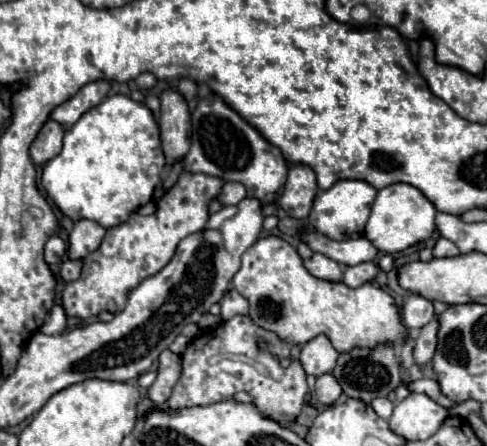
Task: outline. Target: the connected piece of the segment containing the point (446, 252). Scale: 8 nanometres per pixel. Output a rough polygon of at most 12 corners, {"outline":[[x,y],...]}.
{"outline":[[439,237],[433,247],[433,257],[459,255],[457,245]]}

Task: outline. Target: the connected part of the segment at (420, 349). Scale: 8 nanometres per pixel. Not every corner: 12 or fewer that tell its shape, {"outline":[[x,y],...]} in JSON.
{"outline":[[437,319],[425,327],[415,341],[415,361],[425,365],[437,347]]}

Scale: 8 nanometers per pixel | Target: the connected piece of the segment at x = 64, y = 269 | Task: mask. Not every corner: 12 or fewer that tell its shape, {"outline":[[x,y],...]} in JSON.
{"outline":[[65,259],[61,279],[75,281],[81,275],[81,261]]}

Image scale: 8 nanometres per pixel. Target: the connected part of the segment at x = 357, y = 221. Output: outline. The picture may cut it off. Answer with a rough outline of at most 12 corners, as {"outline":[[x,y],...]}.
{"outline":[[337,181],[307,223],[337,241],[363,237],[377,189]]}

